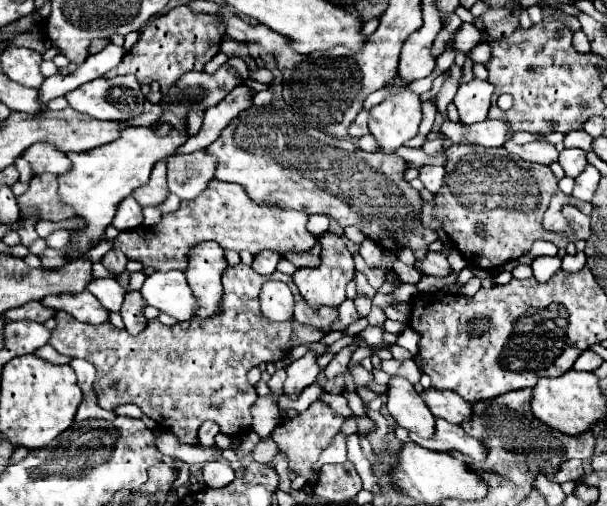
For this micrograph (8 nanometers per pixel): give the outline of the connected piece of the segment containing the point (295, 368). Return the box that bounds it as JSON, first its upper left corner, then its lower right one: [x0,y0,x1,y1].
[285,353,319,399]

